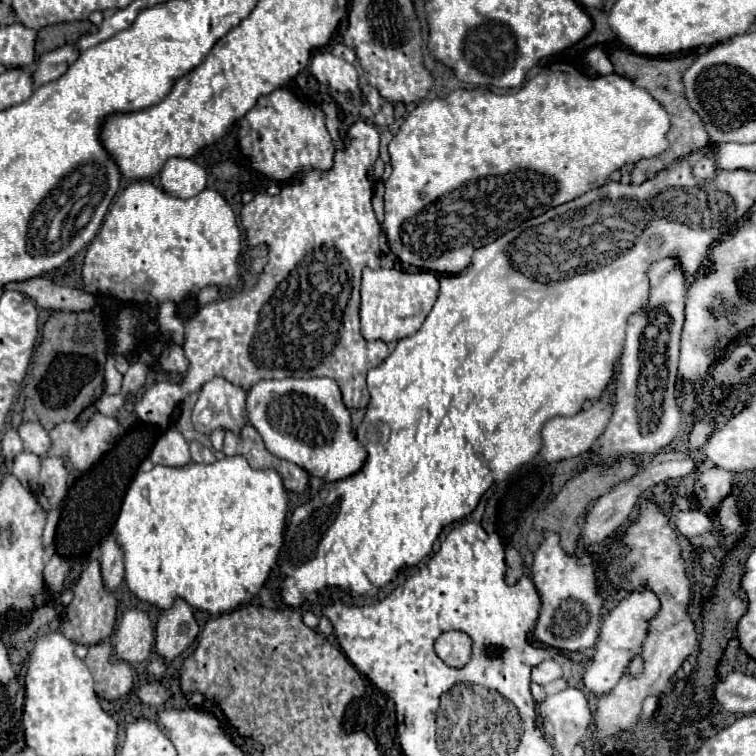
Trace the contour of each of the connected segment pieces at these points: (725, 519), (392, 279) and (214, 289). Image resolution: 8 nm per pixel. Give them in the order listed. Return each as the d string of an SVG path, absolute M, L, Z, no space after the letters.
M728 496L720 504L718 522L720 522L720 530L724 534L732 534L740 526L740 516L738 516L738 508L736 508L736 498L734 496Z
M366 268L362 274L362 304L360 304L360 318L362 318L362 336L366 340L382 340L392 342L406 336L412 336L428 316L430 308L438 298L438 276L432 272L398 272L394 268L386 270L370 270Z
M206 286L206 288L202 288L200 294L198 294L198 304L204 306L204 304L214 302L214 300L218 300L218 298L220 298L220 290L218 290L218 286Z

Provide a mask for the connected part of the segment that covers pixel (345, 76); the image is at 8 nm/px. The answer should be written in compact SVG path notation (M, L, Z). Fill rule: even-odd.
M332 52L314 54L310 70L320 84L328 84L338 92L346 92L346 94L362 98L362 92L358 88L358 74L356 74L354 66L338 56L334 56Z

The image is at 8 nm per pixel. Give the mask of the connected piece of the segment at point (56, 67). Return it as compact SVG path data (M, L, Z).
M66 44L52 52L46 52L34 70L34 84L42 86L42 84L48 84L48 82L60 78L78 56L80 56L80 52L76 50L74 44Z

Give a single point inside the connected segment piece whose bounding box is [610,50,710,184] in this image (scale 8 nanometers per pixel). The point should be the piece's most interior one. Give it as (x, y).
(662, 77)

